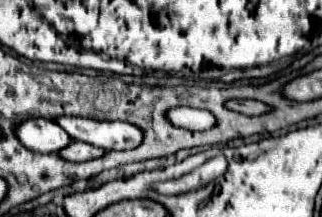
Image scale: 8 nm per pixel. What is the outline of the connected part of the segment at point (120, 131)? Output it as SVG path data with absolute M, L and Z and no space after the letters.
M61 116L55 120L73 140L81 140L105 150L131 150L143 142L143 132L135 124L121 120L93 120L93 118L75 118Z

